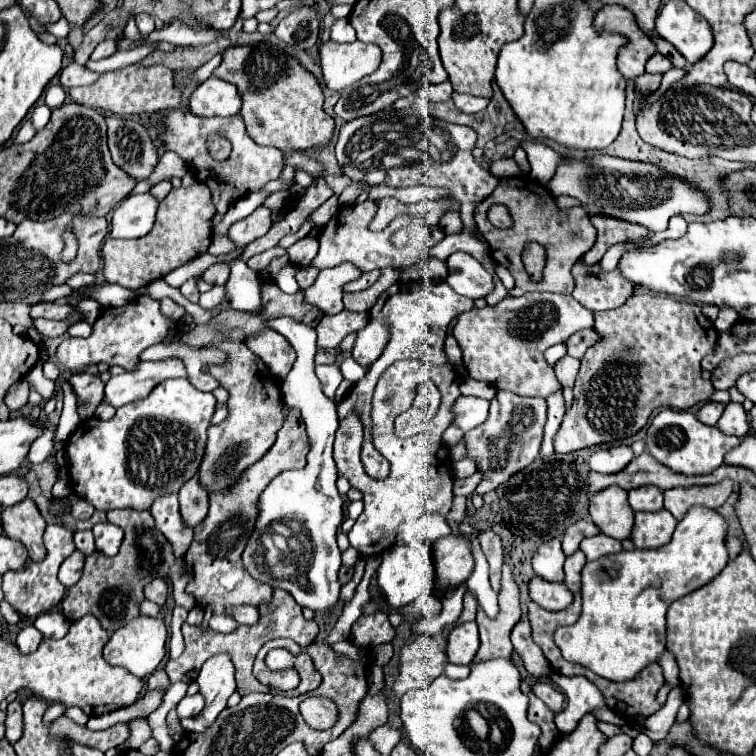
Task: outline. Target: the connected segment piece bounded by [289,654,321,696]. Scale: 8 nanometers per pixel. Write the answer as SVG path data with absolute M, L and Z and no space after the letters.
M307 654L297 656L297 672L299 672L300 683L295 690L289 692L289 696L299 696L305 692L315 690L321 684L321 674L313 666L313 660Z

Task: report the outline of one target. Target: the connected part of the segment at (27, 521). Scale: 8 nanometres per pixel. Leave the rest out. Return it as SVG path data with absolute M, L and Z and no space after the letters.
M25 498L23 502L3 510L3 530L9 538L19 540L33 562L41 562L47 554L45 544L43 544L43 532L47 522L39 514L37 506L33 500Z

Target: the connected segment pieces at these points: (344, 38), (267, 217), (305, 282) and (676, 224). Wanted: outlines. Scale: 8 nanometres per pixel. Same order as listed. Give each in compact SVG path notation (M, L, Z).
M337 20L331 28L331 40L335 42L355 42L355 30L349 20Z
M260 206L251 216L235 222L229 230L229 238L235 242L237 248L245 248L249 242L261 238L271 228L271 210Z
M309 266L309 268L299 268L299 270L297 270L297 282L299 282L301 290L307 290L307 288L315 282L317 274L319 274L319 270L313 268L313 266Z
M673 216L671 222L669 222L669 228L663 230L663 232L655 232L649 240L637 244L637 246L649 246L657 244L657 242L663 242L663 240L675 240L675 238L681 238L683 234L687 232L687 222L683 220L683 216Z

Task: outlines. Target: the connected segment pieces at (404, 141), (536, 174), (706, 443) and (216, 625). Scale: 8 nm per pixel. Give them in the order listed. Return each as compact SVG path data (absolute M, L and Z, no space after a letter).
M385 108L377 114L355 118L351 122L345 122L339 130L339 138L335 144L337 160L343 174L349 176L351 180L365 180L369 186L387 184L393 188L410 187L411 181L428 186L441 186L451 190L449 198L439 200L445 202L447 210L452 207L451 199L459 202L461 218L465 222L461 234L445 236L435 246L427 248L425 254L419 256L415 264L411 264L411 268L415 268L421 260L427 258L437 258L441 262L447 262L447 258L453 252L469 252L471 256L483 260L487 270L491 270L493 274L493 260L487 256L487 246L471 234L471 228L475 224L473 208L495 190L497 178L475 162L473 140L477 140L477 132L469 126L443 122L429 114L413 116L407 114L407 110L397 110L397 108Z
M523 142L521 148L527 152L531 164L531 178L535 182L547 184L553 178L555 168L561 164L561 156L541 142Z
M663 408L651 422L647 430L647 452L659 460L661 464L669 466L671 470L685 474L685 476L703 476L723 464L725 454L739 444L737 436L723 434L717 426L707 426L697 420L697 416L689 410L675 412Z
M213 616L213 618L209 620L210 629L224 634L233 632L233 630L237 629L239 626L237 622L231 622L231 618L227 618L227 616Z

